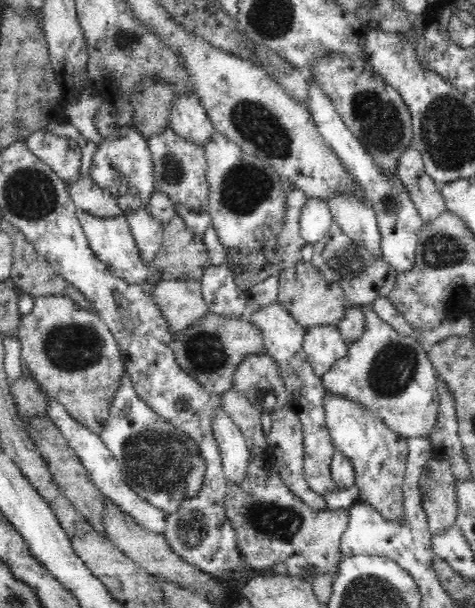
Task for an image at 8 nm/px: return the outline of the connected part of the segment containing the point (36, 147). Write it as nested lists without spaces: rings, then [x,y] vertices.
[[[47,128],[31,133],[25,140],[28,149],[47,163],[67,185],[74,183],[80,174],[82,152],[74,138],[58,137]]]

